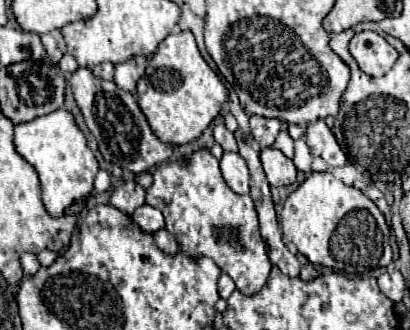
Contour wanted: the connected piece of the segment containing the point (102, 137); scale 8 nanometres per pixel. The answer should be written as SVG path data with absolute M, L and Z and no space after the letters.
M78 68L70 78L74 100L86 120L86 126L94 134L98 142L98 150L106 162L120 166L122 170L130 170L134 174L142 174L152 170L154 166L168 162L174 154L170 144L158 140L152 132L146 116L142 114L136 98L124 90L120 90L114 82L96 80L90 68Z

